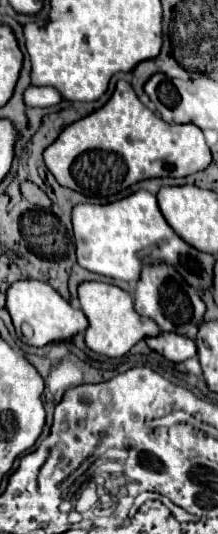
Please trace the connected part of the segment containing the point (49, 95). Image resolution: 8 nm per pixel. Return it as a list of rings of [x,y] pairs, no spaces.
[[[29,86],[25,92],[25,104],[27,106],[39,106],[39,108],[47,108],[47,106],[55,106],[59,104],[63,98],[55,88],[49,86]]]

